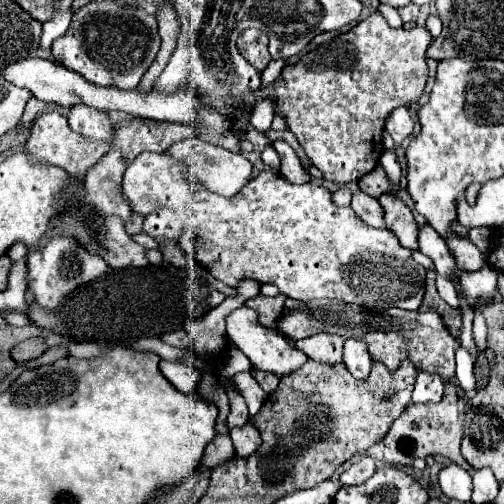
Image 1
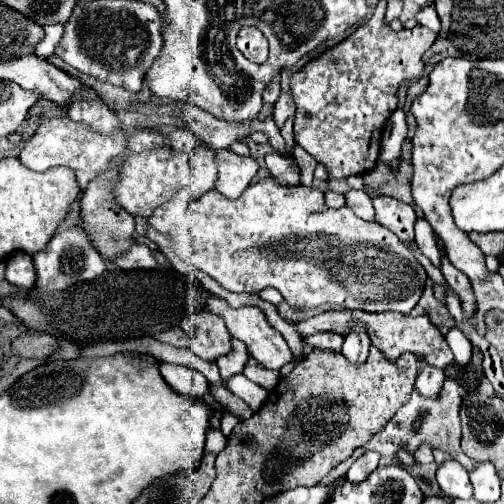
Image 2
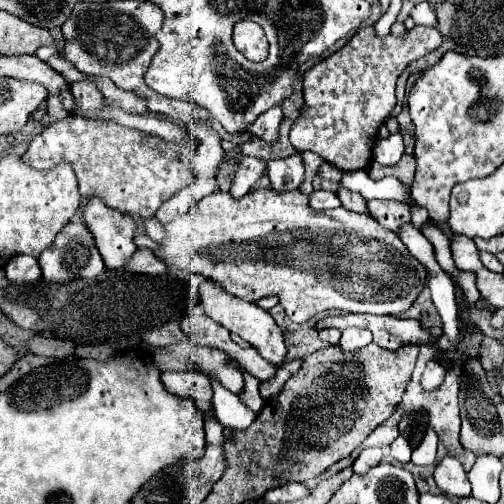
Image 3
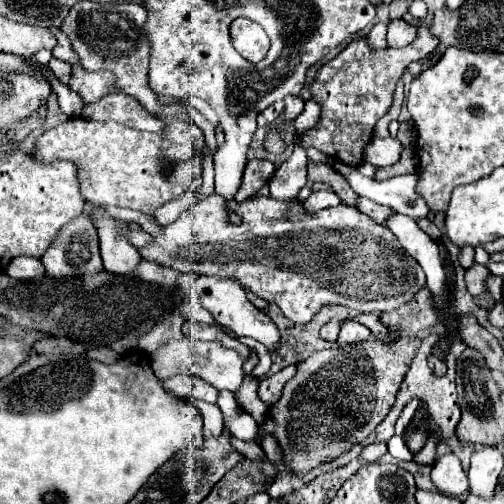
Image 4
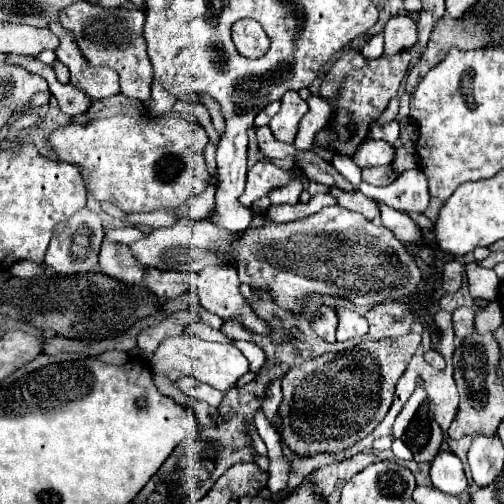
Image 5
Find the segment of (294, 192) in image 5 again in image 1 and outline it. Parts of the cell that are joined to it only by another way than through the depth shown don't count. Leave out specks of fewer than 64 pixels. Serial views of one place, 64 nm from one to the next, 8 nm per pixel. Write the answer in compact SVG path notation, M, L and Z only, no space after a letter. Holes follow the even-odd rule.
M268 146L264 152L262 152L262 160L264 160L264 164L266 166L270 166L270 168L274 168L274 170L278 170L280 172L280 156L272 150L272 146Z

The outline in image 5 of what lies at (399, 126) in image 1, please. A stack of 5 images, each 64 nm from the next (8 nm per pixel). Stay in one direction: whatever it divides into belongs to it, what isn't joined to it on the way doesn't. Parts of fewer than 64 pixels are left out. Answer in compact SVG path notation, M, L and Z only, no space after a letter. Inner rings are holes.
M366 138L358 146L352 160L360 170L370 168L370 166L384 166L384 164L390 164L394 160L394 146L390 146L388 142L382 142L382 140Z

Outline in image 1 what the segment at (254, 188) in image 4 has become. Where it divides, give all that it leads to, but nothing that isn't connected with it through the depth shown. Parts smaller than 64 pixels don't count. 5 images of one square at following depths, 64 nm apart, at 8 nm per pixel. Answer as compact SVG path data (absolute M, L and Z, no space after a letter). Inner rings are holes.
M182 138L168 148L168 154L186 162L186 166L188 166L186 176L188 176L190 182L202 182L210 192L226 196L226 198L236 196L252 178L252 168L254 166L252 166L250 160L246 160L242 154L230 152L222 146L204 142L200 138Z

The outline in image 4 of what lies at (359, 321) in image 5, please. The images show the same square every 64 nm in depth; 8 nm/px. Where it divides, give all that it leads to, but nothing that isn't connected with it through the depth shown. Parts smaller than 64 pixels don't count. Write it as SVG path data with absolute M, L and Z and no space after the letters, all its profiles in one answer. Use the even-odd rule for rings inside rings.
M342 320L342 326L340 326L340 334L338 334L338 344L358 344L362 340L368 340L370 338L370 330L356 322L356 320Z

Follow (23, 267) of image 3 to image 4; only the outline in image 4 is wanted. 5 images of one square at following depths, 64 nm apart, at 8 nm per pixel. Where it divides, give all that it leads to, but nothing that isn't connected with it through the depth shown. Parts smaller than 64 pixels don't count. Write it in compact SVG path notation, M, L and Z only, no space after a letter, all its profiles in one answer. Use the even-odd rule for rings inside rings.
M22 256L22 258L16 258L12 260L12 264L8 266L8 276L10 278L40 278L44 276L44 266L40 260L36 258L28 258L28 256Z

